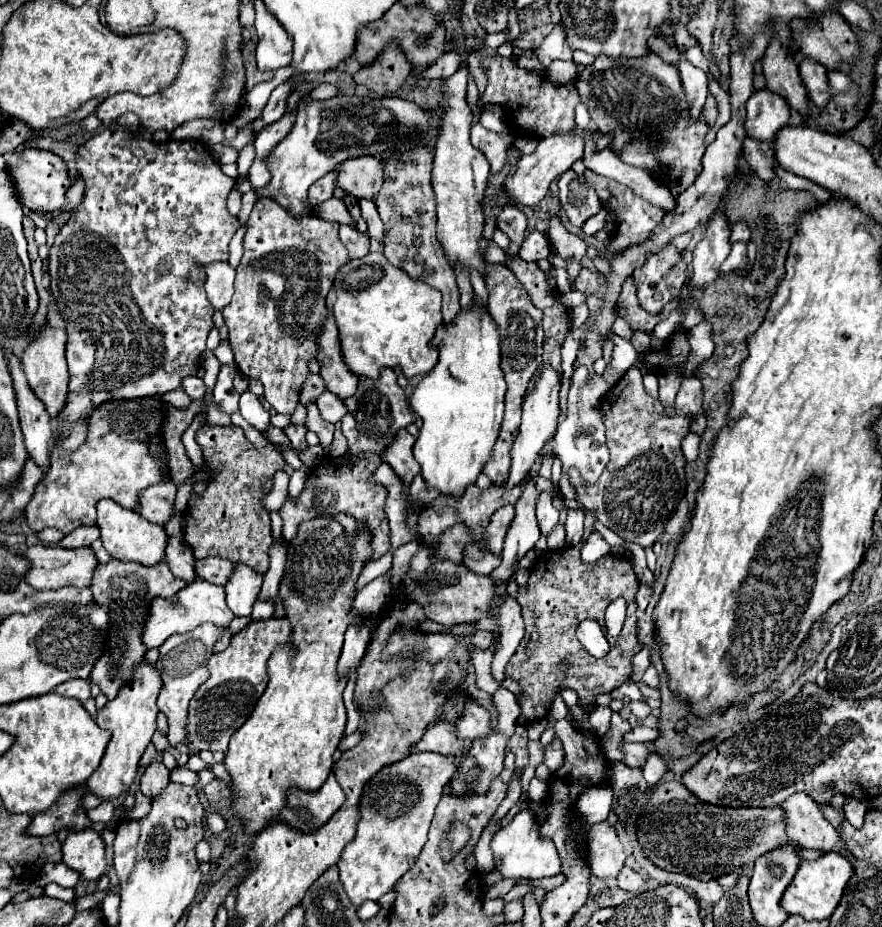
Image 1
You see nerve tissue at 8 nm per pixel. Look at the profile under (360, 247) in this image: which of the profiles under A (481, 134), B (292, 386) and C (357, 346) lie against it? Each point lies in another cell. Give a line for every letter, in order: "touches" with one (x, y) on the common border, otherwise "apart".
A: apart
B: touches (342, 242)
C: touches (361, 257)

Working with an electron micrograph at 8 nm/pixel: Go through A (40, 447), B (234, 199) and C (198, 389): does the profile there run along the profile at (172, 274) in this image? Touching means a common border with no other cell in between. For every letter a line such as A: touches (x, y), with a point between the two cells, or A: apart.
A: touches (53, 431)
B: touches (226, 204)
C: touches (185, 377)

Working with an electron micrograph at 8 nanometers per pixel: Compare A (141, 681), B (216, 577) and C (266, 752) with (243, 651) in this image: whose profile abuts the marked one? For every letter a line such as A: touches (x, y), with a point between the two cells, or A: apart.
A: apart
B: apart
C: touches (267, 683)

